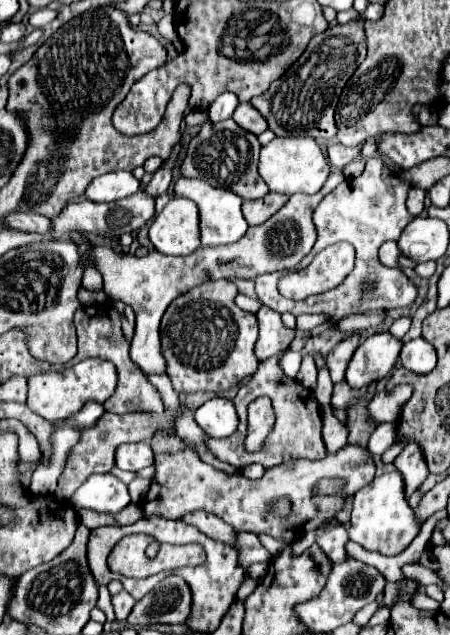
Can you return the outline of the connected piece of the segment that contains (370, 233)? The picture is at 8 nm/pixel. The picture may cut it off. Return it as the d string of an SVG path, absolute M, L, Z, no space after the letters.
M383 158L367 160L367 166L361 176L347 178L339 188L335 188L329 196L321 200L313 214L313 222L317 226L317 244L313 250L295 267L300 270L307 267L311 260L329 244L349 242L355 248L355 268L351 274L333 290L311 296L307 300L295 302L287 300L277 290L277 280L285 271L273 274L261 274L255 278L255 292L261 304L277 310L277 312L305 312L305 314L325 314L331 322L331 328L349 314L365 314L371 310L393 310L411 306L417 298L417 286L397 268L387 268L379 262L379 248L387 240L399 240L403 228L413 220L413 216L405 208L407 192L413 188L407 180L399 178Z

